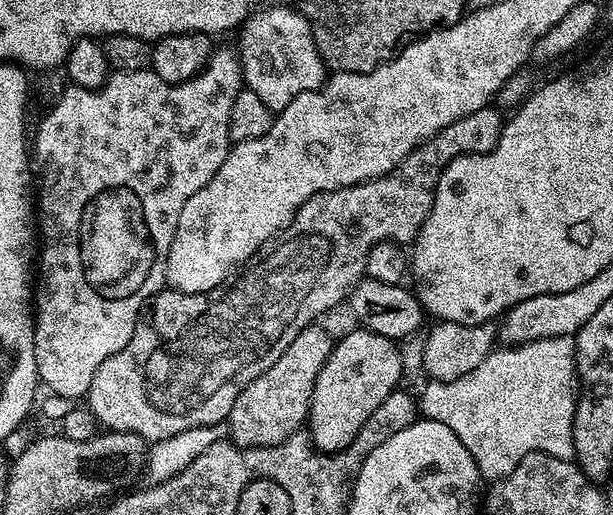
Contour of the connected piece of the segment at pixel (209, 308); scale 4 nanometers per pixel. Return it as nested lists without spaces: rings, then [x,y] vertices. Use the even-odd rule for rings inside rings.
[[[491,109],[478,110],[441,128],[441,132],[437,132],[432,138],[422,142],[417,149],[409,152],[409,156],[405,156],[405,160],[401,160],[401,164],[397,168],[393,168],[388,174],[382,174],[380,178],[374,178],[368,182],[358,182],[355,186],[342,186],[340,190],[326,190],[323,194],[314,194],[309,200],[305,200],[305,204],[301,204],[301,208],[295,214],[295,219],[278,236],[265,243],[254,260],[242,267],[238,276],[232,277],[230,281],[218,286],[217,289],[204,294],[186,294],[180,290],[163,288],[151,306],[151,315],[148,316],[147,322],[140,321],[136,325],[129,344],[125,344],[125,348],[121,348],[121,352],[109,356],[109,360],[105,360],[105,364],[101,364],[101,368],[97,368],[97,372],[93,372],[93,380],[87,389],[85,402],[95,413],[100,427],[120,434],[136,434],[148,443],[154,444],[160,442],[162,438],[177,436],[177,432],[185,432],[189,428],[216,426],[219,422],[226,422],[237,396],[241,396],[243,389],[253,380],[257,380],[257,376],[261,376],[261,372],[265,372],[265,368],[273,368],[273,364],[277,364],[277,359],[281,357],[281,352],[285,352],[285,348],[289,348],[289,344],[293,344],[293,340],[297,340],[297,336],[305,327],[312,325],[326,310],[333,309],[342,298],[344,301],[350,295],[351,290],[364,277],[367,257],[375,245],[388,240],[396,244],[414,243],[416,236],[419,235],[421,224],[425,224],[425,220],[433,208],[437,180],[444,166],[455,158],[460,158],[463,154],[488,154],[495,148],[503,131],[505,118],[504,115],[498,114],[498,112],[500,113],[498,109],[495,109],[496,111]]]

